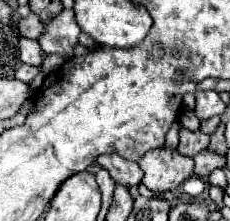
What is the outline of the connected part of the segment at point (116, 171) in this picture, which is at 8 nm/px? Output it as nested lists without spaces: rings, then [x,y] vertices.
[[[105,154],[97,156],[97,164],[107,168],[115,182],[125,182],[127,186],[135,186],[143,178],[143,170],[133,160],[125,160],[119,154]]]

